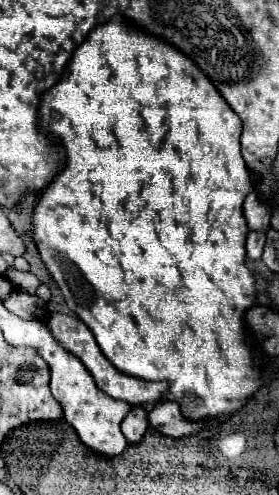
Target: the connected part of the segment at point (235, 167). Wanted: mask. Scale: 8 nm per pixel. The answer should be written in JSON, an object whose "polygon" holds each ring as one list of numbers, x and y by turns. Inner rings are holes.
{"polygon":[[113,19,97,25,91,35,75,49,63,79,55,87,47,89,39,99,39,129,49,131,49,139,65,151,65,163,59,173,37,191,37,201,31,211,33,239,37,243,41,261,49,269,51,277,59,285,67,307,93,331,97,345,103,355,123,373,147,379,147,381,169,381,167,401,181,405,181,413,187,419,211,419,239,409,263,383,259,363,261,353,251,351,251,339,247,339,243,315,255,303,255,279,245,267,245,237,247,221,243,217,243,199,253,189,251,175,239,151,241,123,239,117,227,107,227,101,215,91,215,85,199,71,197,63,191,63,183,51,155,39,155,35,141,33,129,25,127,19]]}

